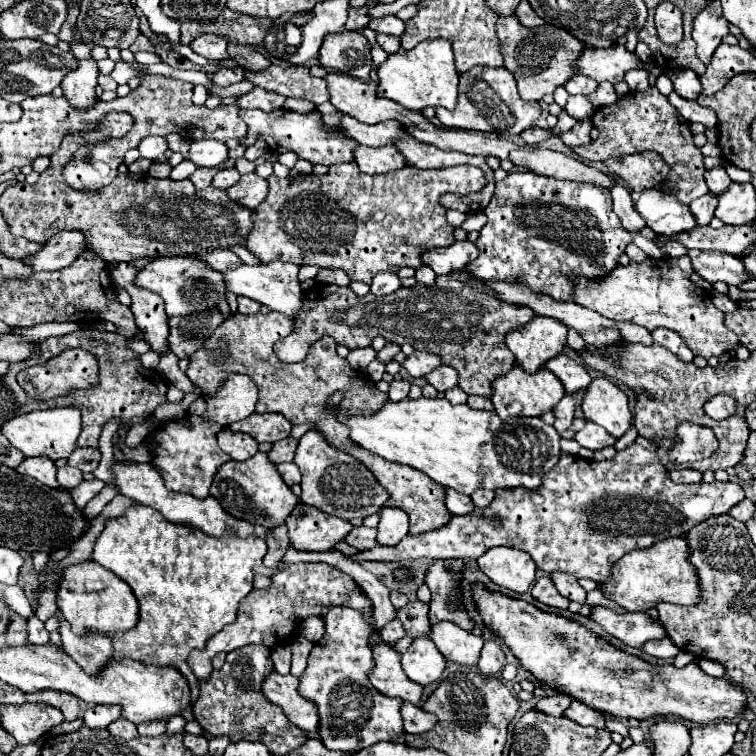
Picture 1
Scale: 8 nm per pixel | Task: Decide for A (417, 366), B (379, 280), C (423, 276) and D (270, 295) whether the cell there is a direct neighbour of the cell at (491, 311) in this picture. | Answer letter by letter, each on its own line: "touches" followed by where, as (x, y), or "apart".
A: touches (431, 353)
B: touches (385, 294)
C: touches (427, 284)
D: touches (302, 307)

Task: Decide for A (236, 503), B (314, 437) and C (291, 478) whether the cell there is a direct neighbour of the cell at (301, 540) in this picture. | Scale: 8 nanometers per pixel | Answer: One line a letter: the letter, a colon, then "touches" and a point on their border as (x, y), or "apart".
A: touches (290, 513)
B: touches (322, 511)
C: apart

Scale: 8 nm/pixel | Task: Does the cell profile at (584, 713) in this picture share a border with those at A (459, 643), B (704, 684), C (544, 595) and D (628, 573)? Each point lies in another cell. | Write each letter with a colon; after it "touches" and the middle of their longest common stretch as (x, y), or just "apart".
A: apart
B: touches (588, 705)
C: apart
D: apart

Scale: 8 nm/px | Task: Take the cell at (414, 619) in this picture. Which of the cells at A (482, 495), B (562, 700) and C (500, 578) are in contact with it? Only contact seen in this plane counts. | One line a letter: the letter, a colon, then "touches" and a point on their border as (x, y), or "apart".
A: apart
B: apart
C: apart

